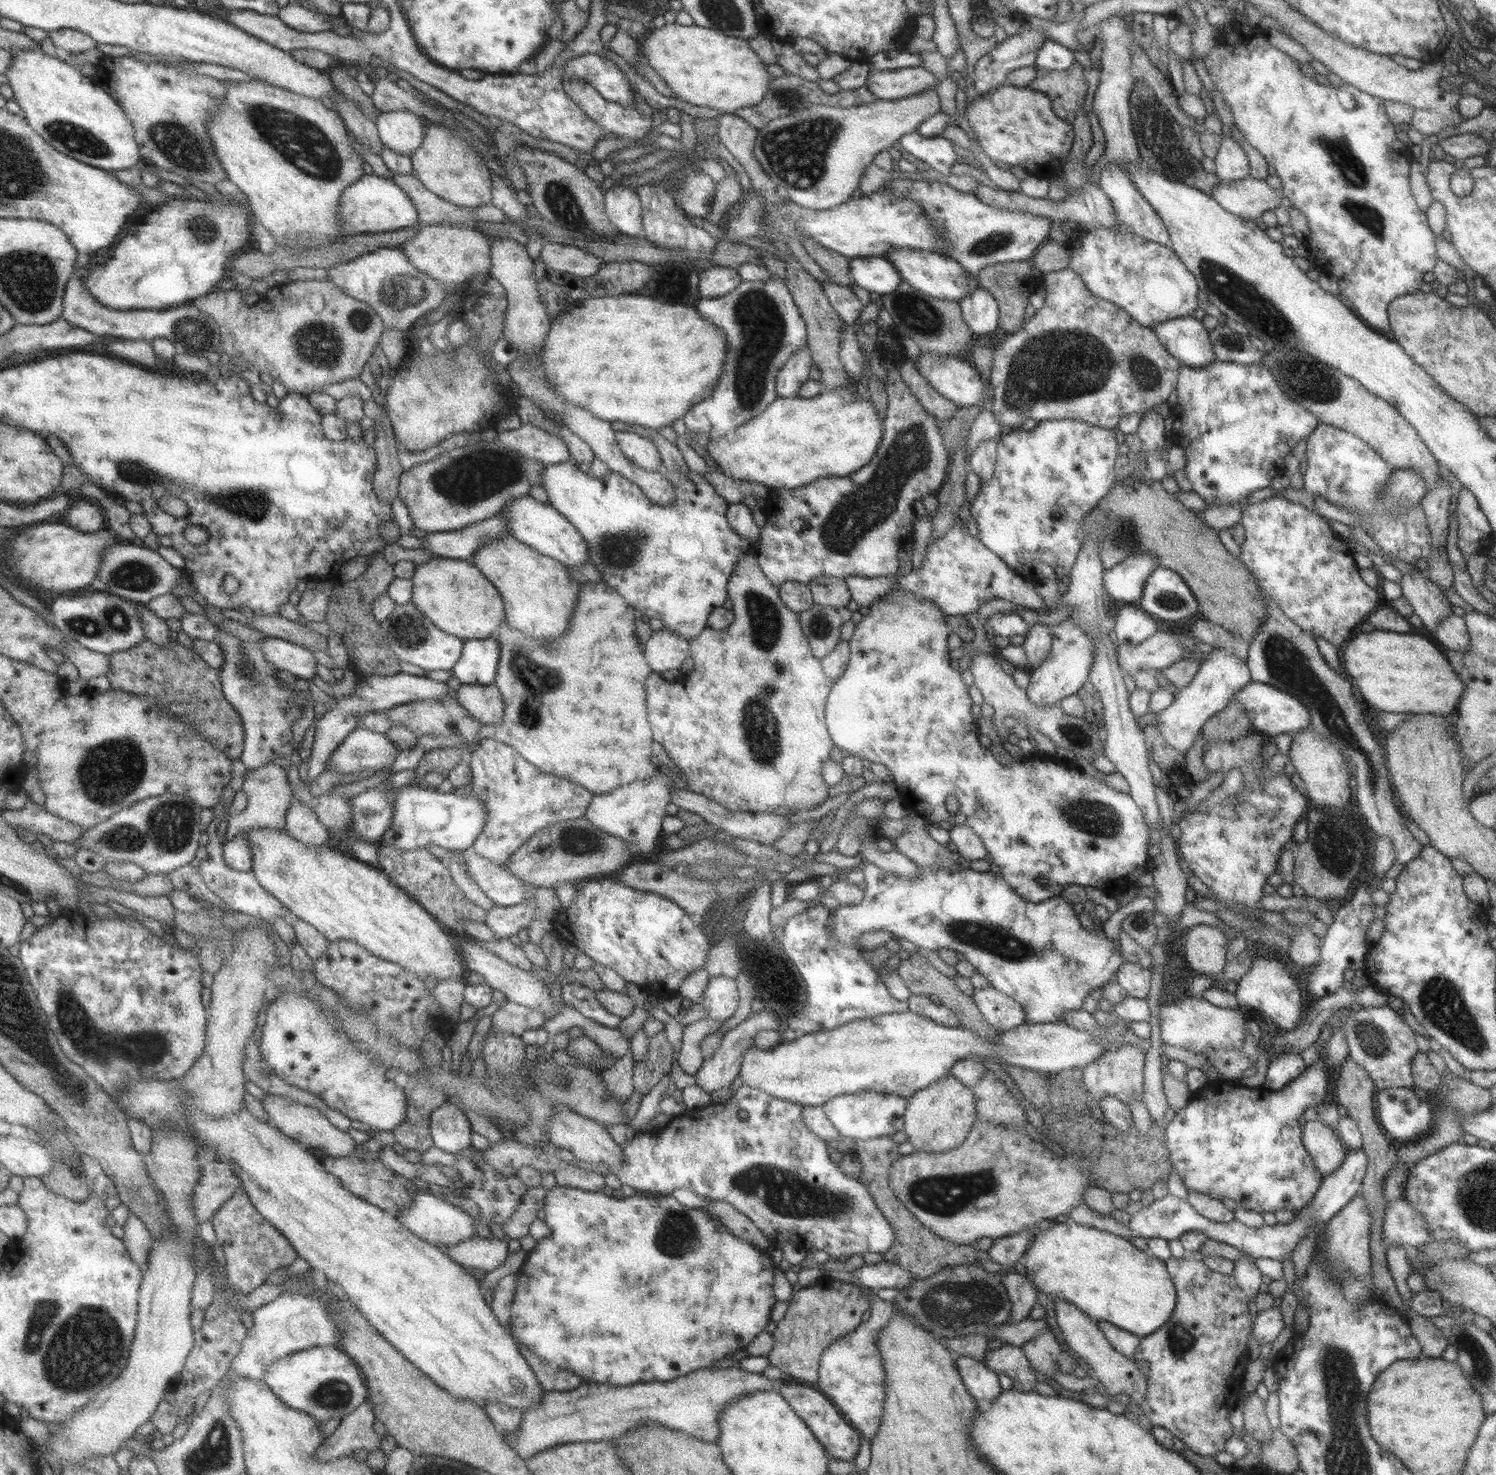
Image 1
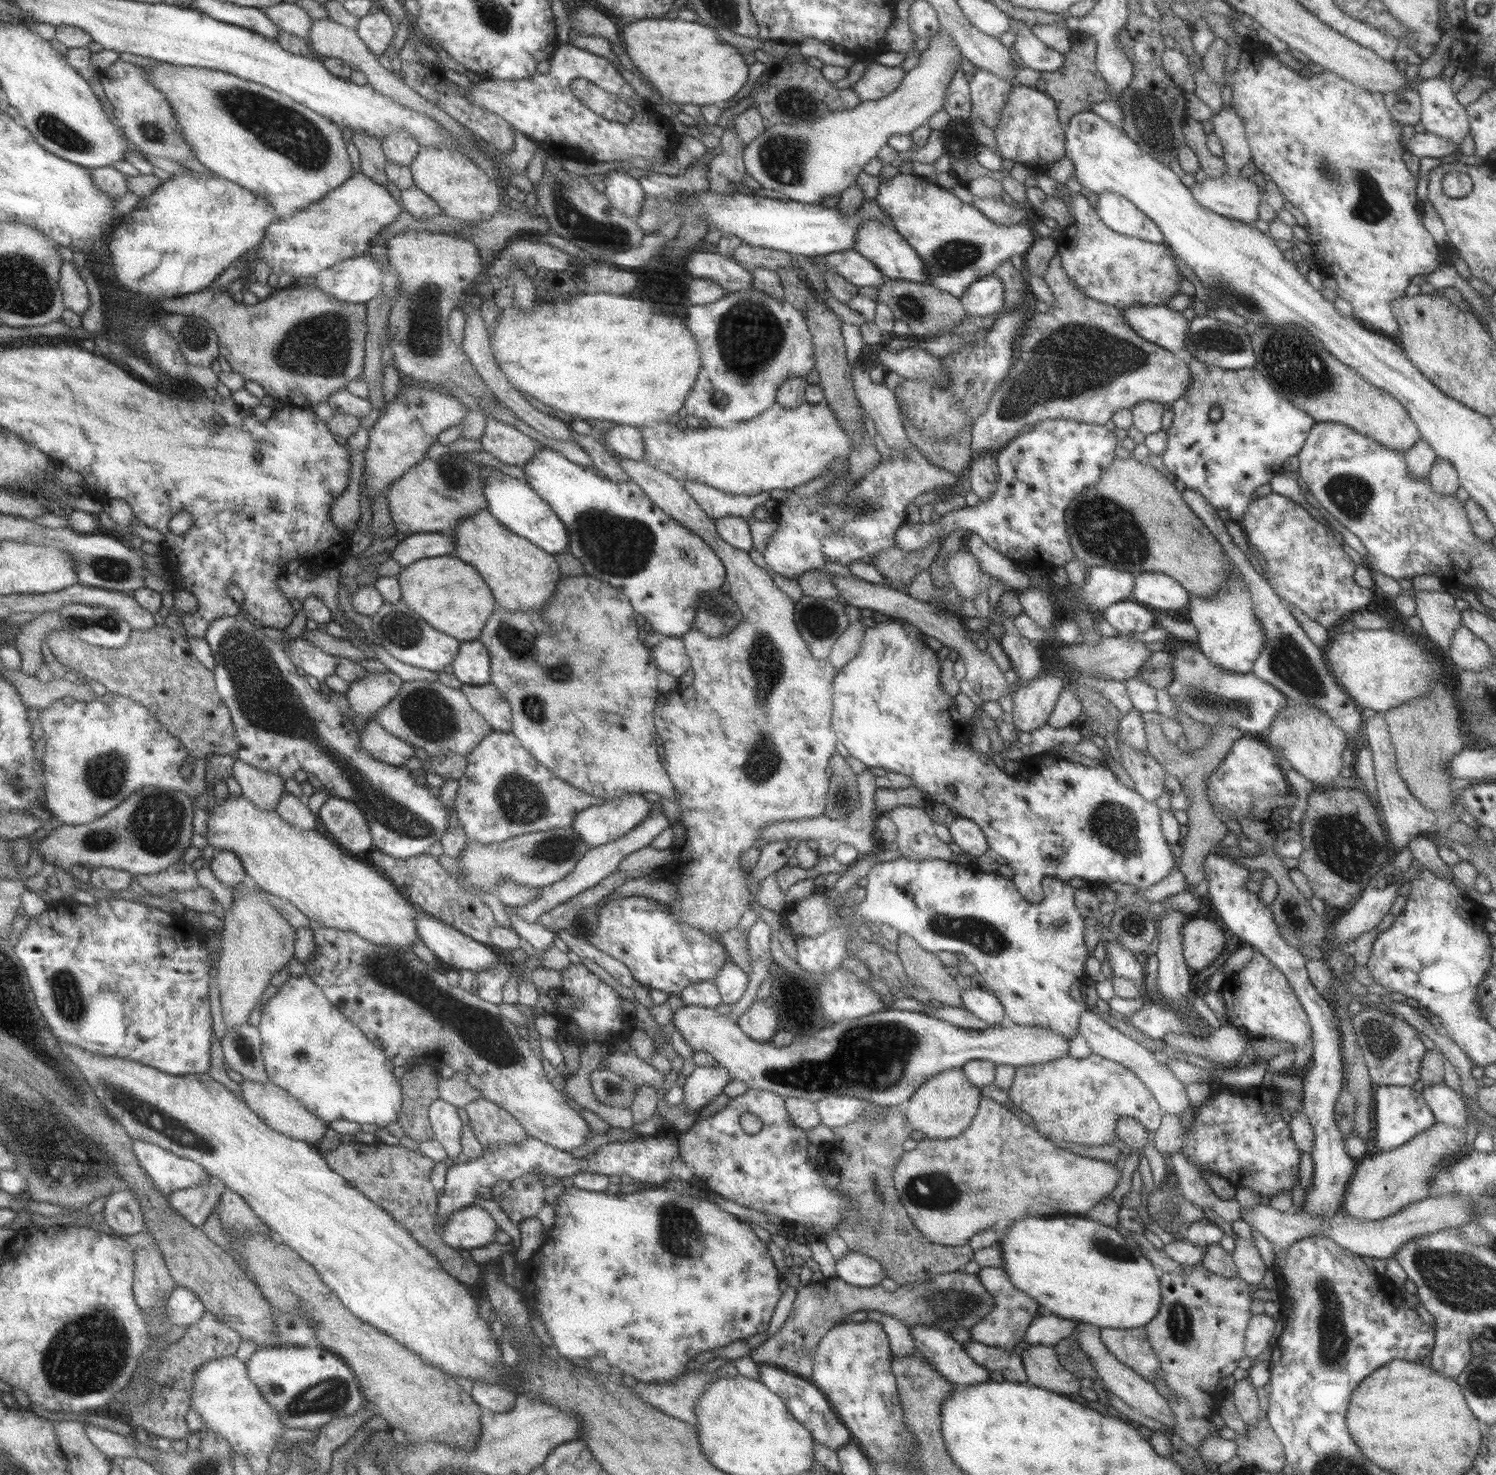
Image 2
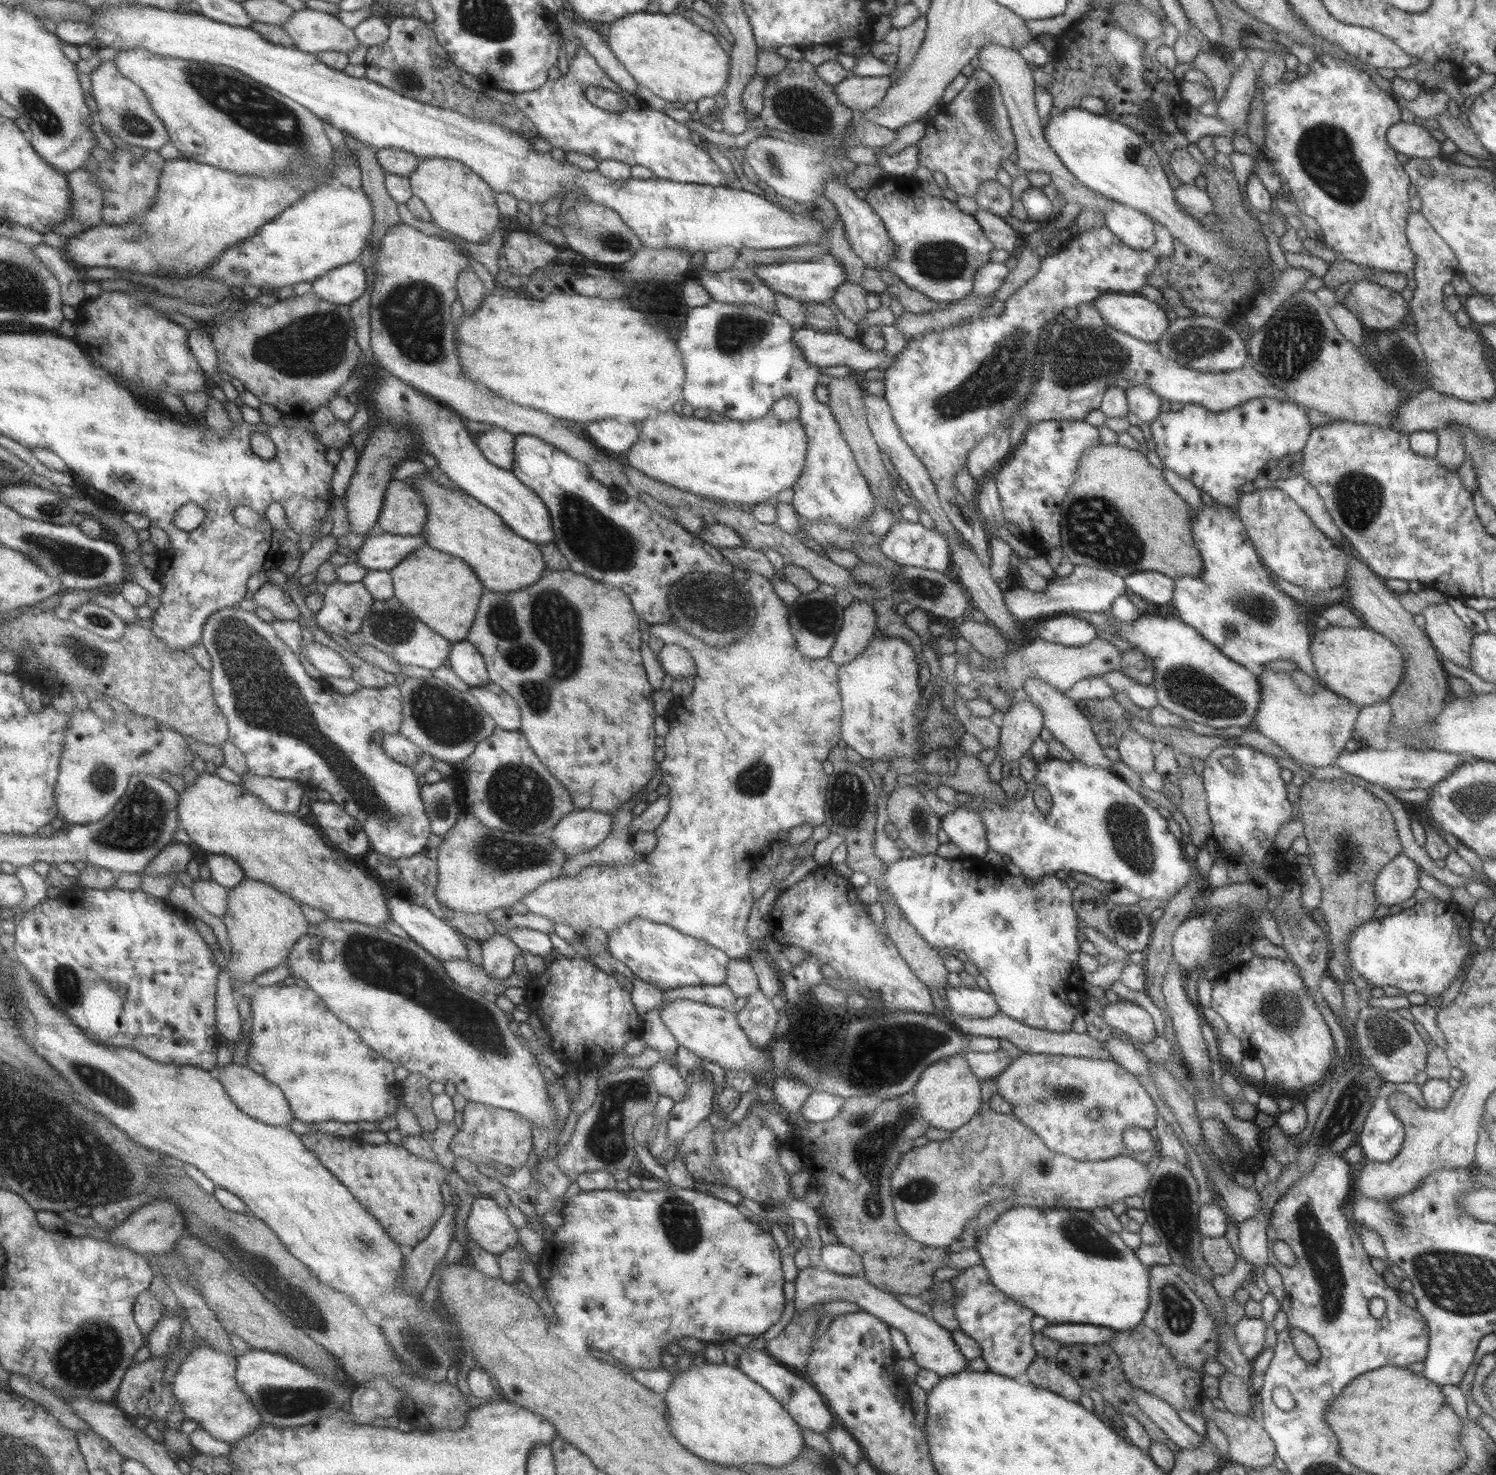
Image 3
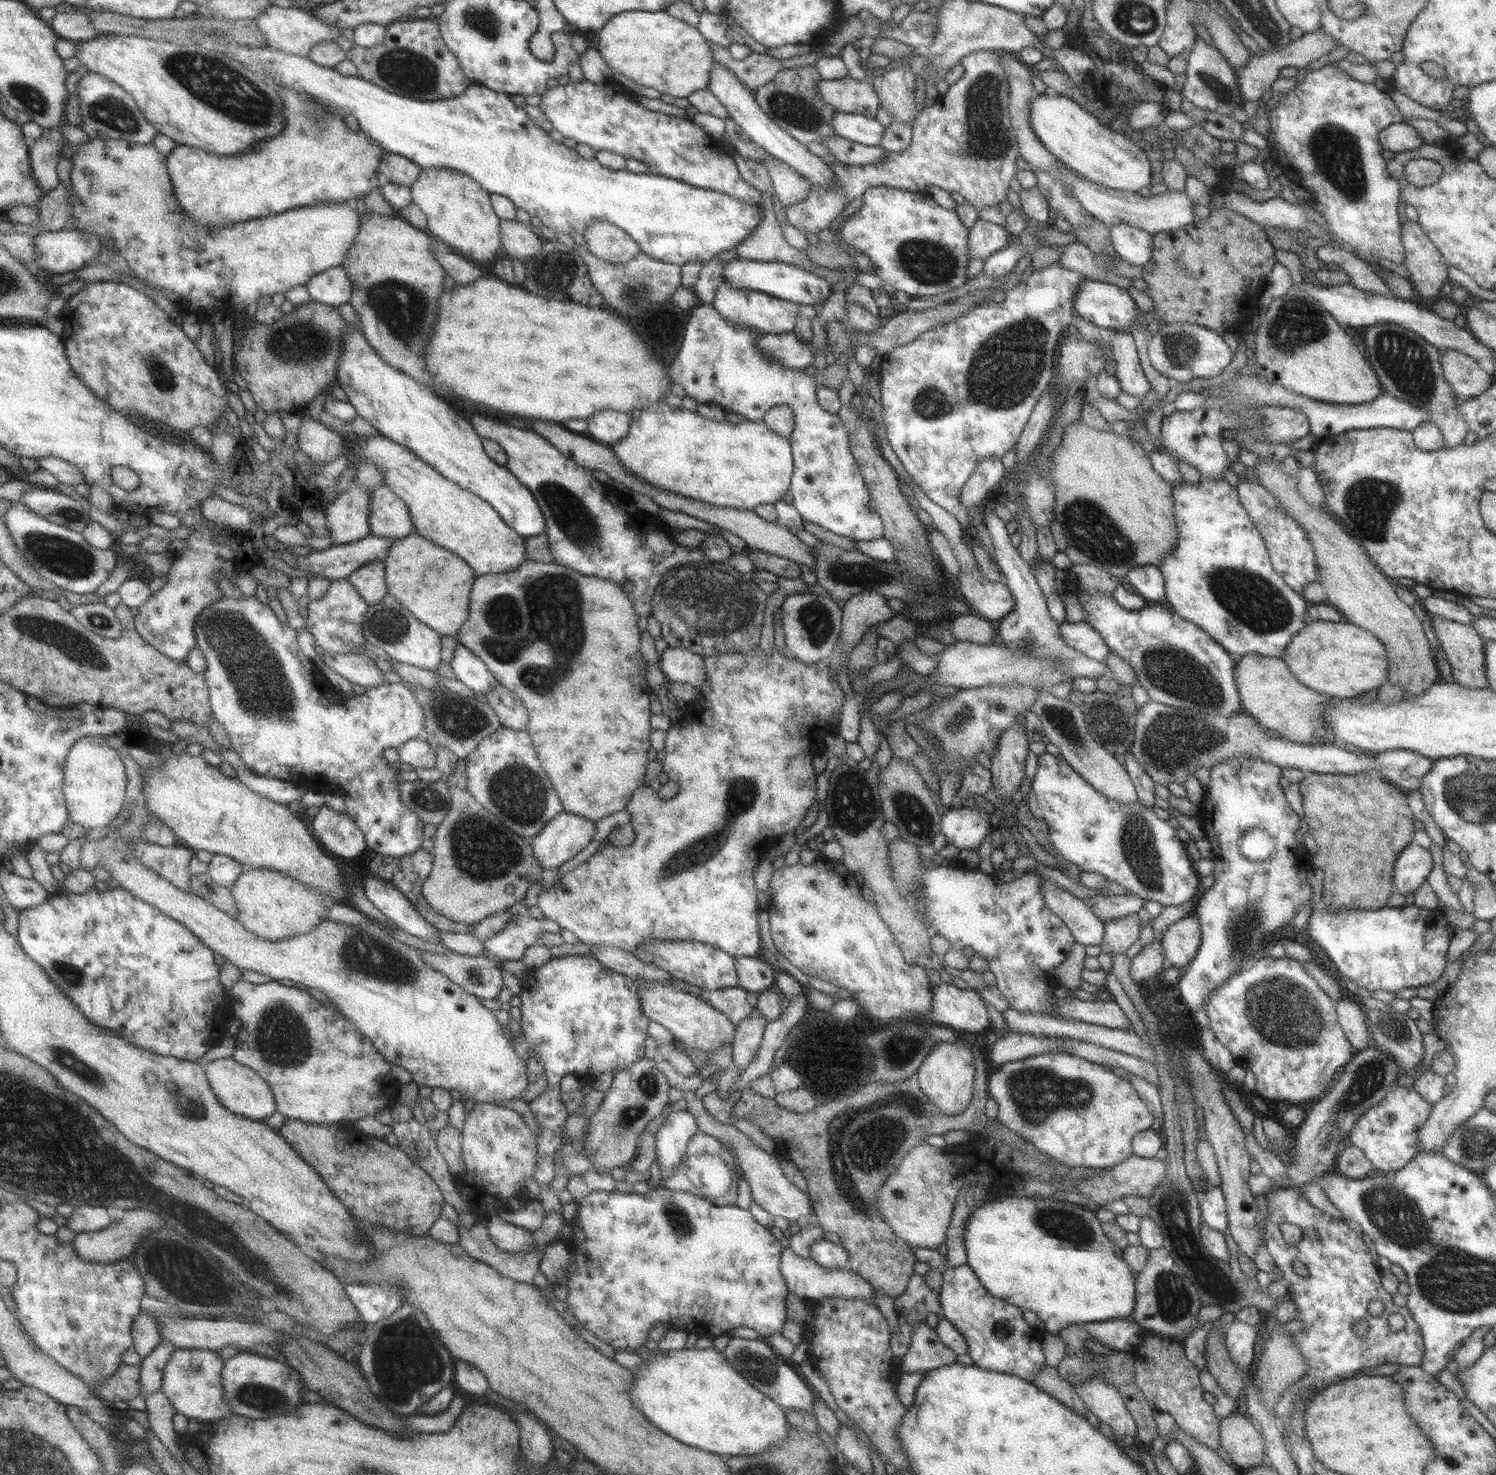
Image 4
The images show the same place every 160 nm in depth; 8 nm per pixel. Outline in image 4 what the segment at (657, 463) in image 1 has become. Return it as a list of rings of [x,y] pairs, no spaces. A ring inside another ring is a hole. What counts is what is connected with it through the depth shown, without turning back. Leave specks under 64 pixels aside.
[[[601,410],[601,412],[597,412],[597,414],[586,419],[585,432],[589,438],[608,446],[609,443],[626,435],[631,421],[632,414],[615,412],[615,410],[611,410],[611,412]]]

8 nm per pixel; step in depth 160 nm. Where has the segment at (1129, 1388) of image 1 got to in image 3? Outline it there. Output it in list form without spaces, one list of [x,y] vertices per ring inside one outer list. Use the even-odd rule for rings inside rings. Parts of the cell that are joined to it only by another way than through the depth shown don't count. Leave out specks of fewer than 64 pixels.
[[[1132,1388],[1132,1395],[1138,1407],[1163,1431],[1179,1449],[1193,1450],[1202,1444],[1204,1438],[1183,1423],[1163,1399],[1147,1394],[1138,1388]]]

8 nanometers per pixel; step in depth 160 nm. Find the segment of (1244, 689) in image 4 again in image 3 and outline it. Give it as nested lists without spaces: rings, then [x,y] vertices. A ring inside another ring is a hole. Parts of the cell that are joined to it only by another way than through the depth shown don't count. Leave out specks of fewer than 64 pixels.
[[[1263,669],[1258,674],[1257,680],[1260,695],[1254,720],[1256,730],[1270,738],[1281,750],[1299,762],[1314,767],[1333,764],[1334,758],[1344,750],[1345,742],[1353,737],[1354,723],[1362,707],[1323,688],[1321,684],[1299,669],[1281,672]]]

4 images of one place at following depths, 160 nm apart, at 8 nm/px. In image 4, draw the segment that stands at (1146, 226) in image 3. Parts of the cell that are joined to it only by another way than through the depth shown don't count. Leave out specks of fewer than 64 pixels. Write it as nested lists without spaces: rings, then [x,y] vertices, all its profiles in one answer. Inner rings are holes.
[[[1125,224],[1109,228],[1109,240],[1117,256],[1126,263],[1143,266],[1151,258],[1153,236]]]

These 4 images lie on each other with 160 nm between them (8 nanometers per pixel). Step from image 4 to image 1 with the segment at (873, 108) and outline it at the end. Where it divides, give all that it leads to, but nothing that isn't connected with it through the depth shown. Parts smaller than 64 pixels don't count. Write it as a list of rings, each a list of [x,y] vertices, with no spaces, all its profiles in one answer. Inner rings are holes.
[[[917,66],[869,71],[864,85],[879,101],[886,102],[929,90],[933,85],[937,86],[937,80],[932,72]]]

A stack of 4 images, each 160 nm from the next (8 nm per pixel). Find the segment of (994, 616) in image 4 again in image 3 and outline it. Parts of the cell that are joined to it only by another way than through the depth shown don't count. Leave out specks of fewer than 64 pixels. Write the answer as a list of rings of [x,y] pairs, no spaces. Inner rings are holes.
[[[1073,565],[1073,572],[1067,576],[1055,578],[1041,592],[1031,592],[1025,588],[1013,588],[1003,591],[1003,603],[1011,617],[1027,623],[1040,618],[1058,614],[1076,614],[1109,612],[1113,600],[1125,592],[1124,578],[1106,569],[1097,569],[1084,565]]]

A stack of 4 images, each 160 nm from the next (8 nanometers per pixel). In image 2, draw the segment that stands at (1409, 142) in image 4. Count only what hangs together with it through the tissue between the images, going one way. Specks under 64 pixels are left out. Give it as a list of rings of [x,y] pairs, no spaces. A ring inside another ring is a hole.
[[[1415,132],[1409,139],[1401,139],[1401,145],[1406,152],[1413,154],[1416,158],[1436,158],[1449,156],[1458,152],[1458,145],[1429,132]]]

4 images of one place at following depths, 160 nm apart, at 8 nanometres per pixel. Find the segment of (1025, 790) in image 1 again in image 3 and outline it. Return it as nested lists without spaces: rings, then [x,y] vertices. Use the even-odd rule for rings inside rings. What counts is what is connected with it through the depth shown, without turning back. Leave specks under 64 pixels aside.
[[[873,637],[864,652],[838,667],[840,738],[862,758],[873,761],[901,756],[916,759],[921,741],[917,728],[926,716],[927,703],[921,717],[916,717],[921,692],[917,685],[919,665],[912,650],[901,638]],[[1055,757],[1036,763],[1036,767],[1036,776],[1026,783],[1026,791],[1021,799],[1006,799],[1002,804],[983,799],[984,807],[977,811],[984,826],[988,849],[998,855],[1008,856],[1011,863],[1021,870],[1021,877],[1034,883],[1037,878],[1054,874],[1057,870],[1074,870],[1102,882],[1111,882],[1116,887],[1125,887],[1141,899],[1167,902],[1192,879],[1191,861],[1184,856],[1180,839],[1169,832],[1166,819],[1115,773],[1096,766],[1085,766],[1074,759],[1065,761]],[[1036,786],[1043,786],[1051,798],[1052,805],[1045,815],[1041,815],[1033,804],[1032,794]]]

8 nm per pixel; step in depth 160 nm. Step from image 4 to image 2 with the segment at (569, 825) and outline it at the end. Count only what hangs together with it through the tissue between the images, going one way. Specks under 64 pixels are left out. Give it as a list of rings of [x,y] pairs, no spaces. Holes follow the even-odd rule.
[[[640,793],[626,794],[621,798],[612,798],[604,800],[601,804],[588,806],[579,812],[576,812],[570,827],[577,833],[577,836],[591,848],[615,840],[630,831],[636,824],[639,824],[644,816],[656,805],[645,801]]]

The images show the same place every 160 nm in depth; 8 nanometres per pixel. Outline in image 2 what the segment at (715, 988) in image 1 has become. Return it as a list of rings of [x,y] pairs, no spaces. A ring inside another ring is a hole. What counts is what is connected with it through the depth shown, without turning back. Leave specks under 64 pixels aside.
[[[727,960],[713,979],[722,1004],[733,1005],[740,1000],[748,983],[748,974],[733,961]]]

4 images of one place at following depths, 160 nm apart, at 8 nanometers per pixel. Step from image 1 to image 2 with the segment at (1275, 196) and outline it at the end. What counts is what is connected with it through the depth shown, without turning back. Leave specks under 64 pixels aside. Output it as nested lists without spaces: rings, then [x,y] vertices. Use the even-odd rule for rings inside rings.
[[[1237,174],[1225,175],[1220,178],[1206,179],[1188,186],[1191,196],[1207,210],[1230,219],[1252,223],[1258,219],[1257,205],[1264,200],[1264,193],[1254,182],[1243,180]]]

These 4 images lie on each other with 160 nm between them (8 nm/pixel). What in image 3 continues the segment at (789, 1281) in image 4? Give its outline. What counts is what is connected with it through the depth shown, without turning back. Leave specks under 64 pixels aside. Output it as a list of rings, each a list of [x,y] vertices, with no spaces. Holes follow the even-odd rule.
[[[807,1265],[797,1271],[794,1284],[794,1310],[797,1313],[807,1311],[816,1302],[825,1300],[840,1300],[857,1304],[862,1311],[868,1312],[882,1320],[886,1325],[897,1328],[903,1332],[906,1338],[911,1359],[914,1363],[925,1370],[935,1372],[937,1376],[944,1377],[957,1374],[960,1370],[969,1369],[967,1359],[959,1352],[951,1338],[951,1334],[942,1326],[930,1319],[929,1315],[917,1313],[901,1304],[895,1295],[873,1286],[865,1277],[859,1275],[835,1274],[821,1266],[810,1267]]]

